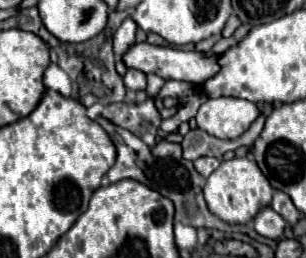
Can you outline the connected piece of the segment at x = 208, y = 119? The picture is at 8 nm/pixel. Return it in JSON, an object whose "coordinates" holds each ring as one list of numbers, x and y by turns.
{"coordinates":[[209,98,201,104,195,120,201,130,215,138,233,140,239,138,251,122,259,116,259,108,241,98]]}

